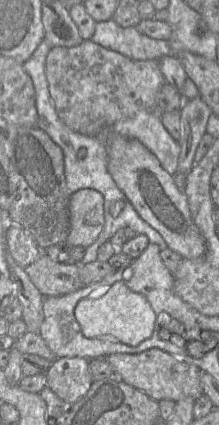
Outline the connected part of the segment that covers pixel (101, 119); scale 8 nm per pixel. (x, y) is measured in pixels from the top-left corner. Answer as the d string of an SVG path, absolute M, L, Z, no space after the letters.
M92 40L73 47L53 46L46 57L45 74L58 117L86 136L96 136L104 128L140 112L156 110L157 93L165 83L159 60L132 60Z

